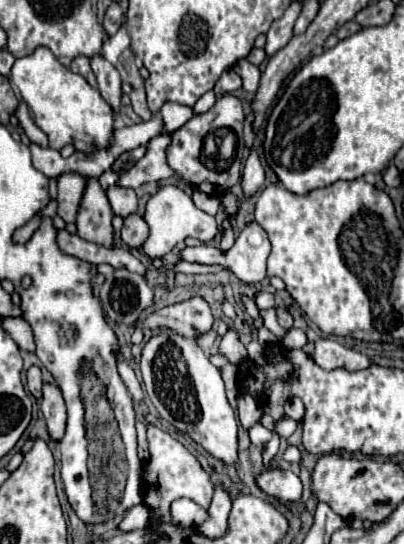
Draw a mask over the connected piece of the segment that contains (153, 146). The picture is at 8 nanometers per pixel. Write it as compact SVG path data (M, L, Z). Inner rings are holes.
M162 133L154 139L150 139L146 143L146 153L142 159L138 159L138 165L134 165L134 169L128 169L118 185L122 187L140 187L144 183L152 183L152 181L164 181L174 177L176 173L170 169L168 161L166 161L166 147L172 141L172 133Z

